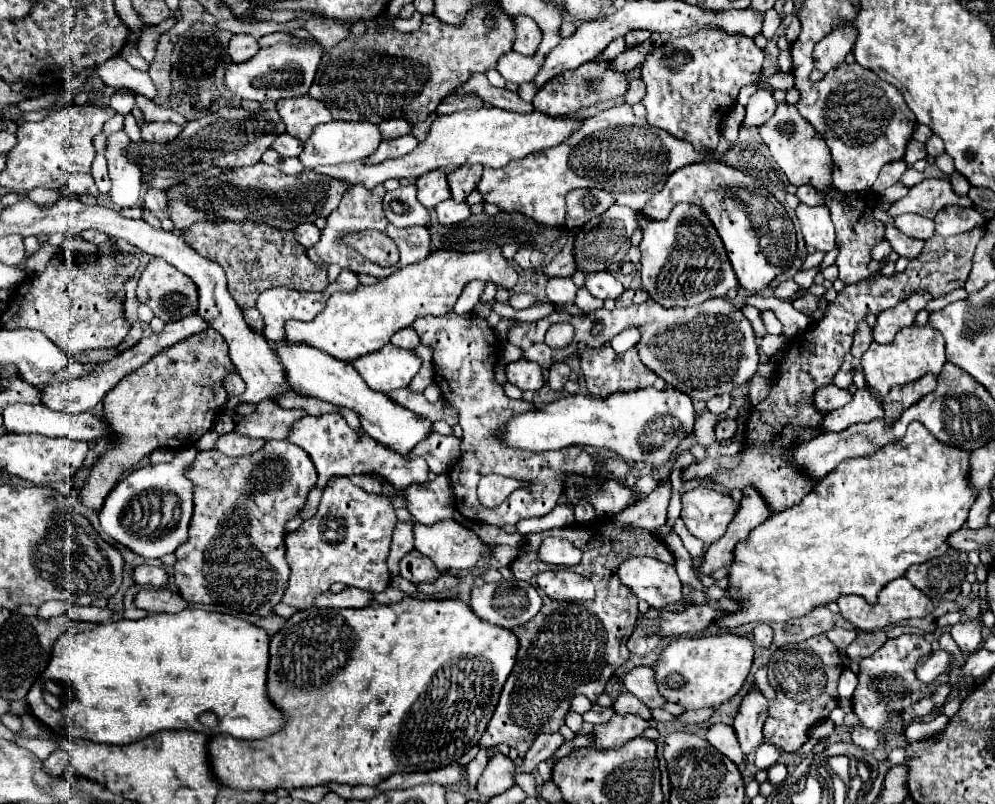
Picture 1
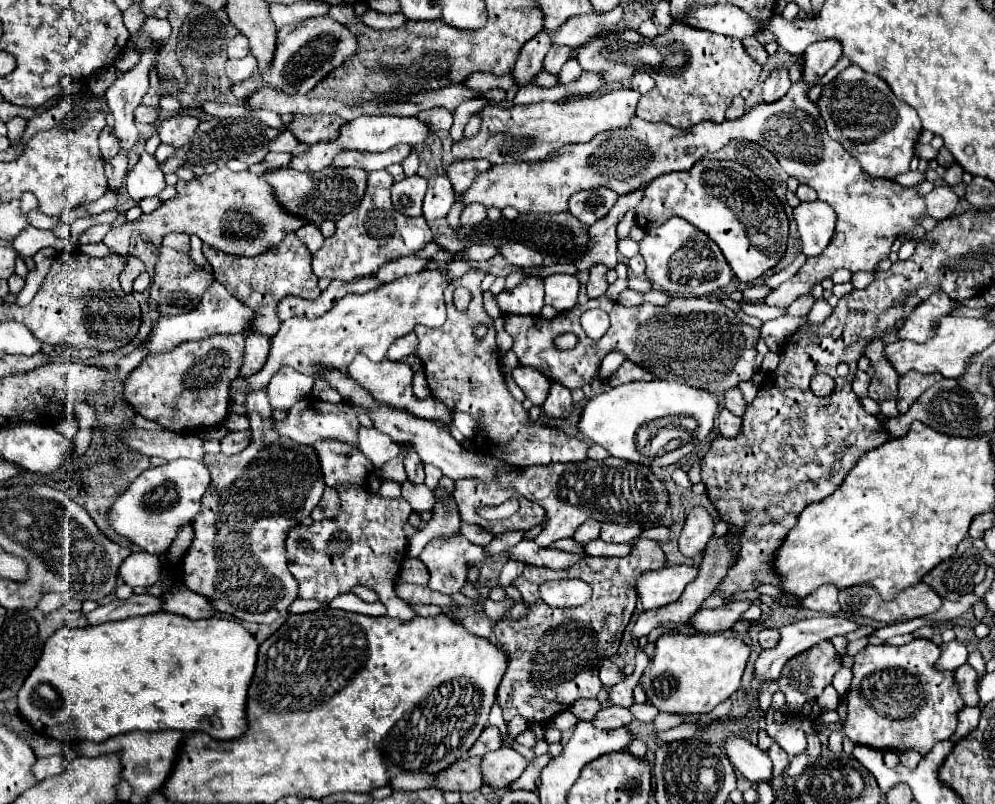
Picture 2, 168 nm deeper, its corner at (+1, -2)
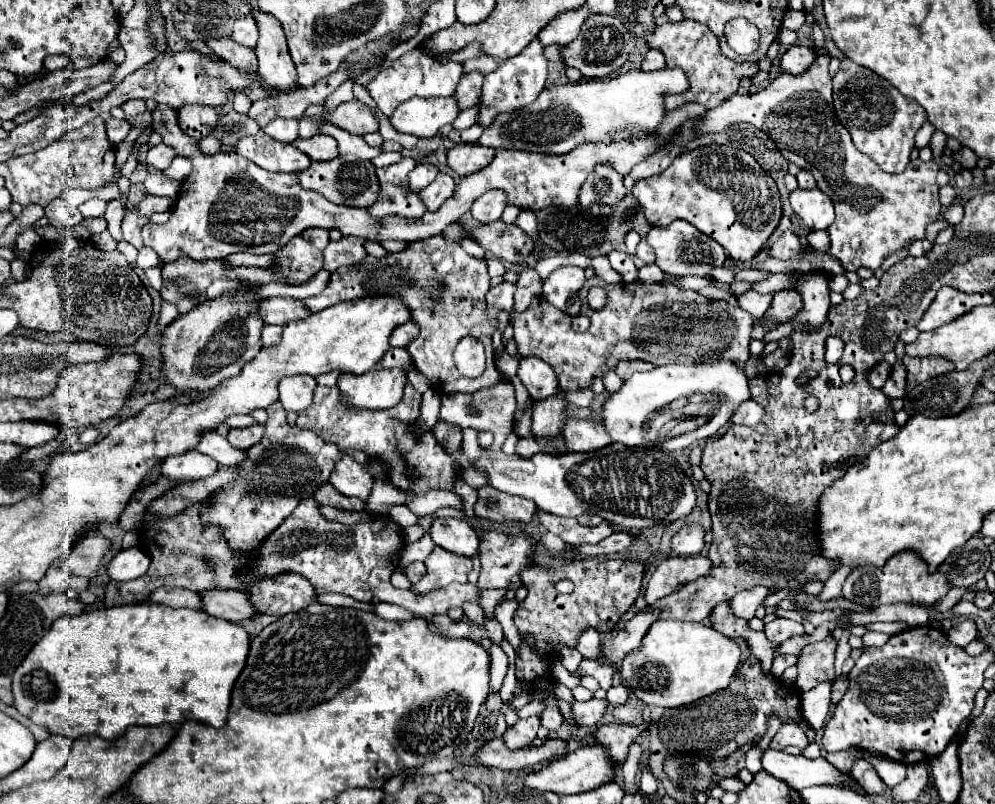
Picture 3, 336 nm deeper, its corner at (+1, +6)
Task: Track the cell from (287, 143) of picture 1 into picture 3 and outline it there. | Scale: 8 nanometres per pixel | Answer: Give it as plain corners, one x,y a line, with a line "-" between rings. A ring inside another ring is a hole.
273,119
273,123
263,127
263,131
281,143
293,143
299,137
297,119

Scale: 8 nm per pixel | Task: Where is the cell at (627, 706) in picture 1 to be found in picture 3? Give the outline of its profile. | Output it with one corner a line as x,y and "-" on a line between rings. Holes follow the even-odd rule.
589,699
583,703
573,703
573,715
579,725
595,727
607,715
607,701
605,699

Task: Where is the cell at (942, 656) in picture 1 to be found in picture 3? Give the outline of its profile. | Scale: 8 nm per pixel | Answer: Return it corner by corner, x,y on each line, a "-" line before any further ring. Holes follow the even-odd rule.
967,619
967,621
951,627
949,631
945,631
945,635
947,635
949,643
953,643
957,647
965,647
965,645
969,645
977,637
977,625

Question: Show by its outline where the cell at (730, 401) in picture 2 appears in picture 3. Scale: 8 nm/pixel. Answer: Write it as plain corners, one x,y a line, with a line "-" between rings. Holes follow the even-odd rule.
753,377
753,379
749,381
749,393
751,393
751,399
753,399
755,403
763,405
763,403
765,403
765,399
767,399
765,381
763,381
763,379
757,379
757,377

